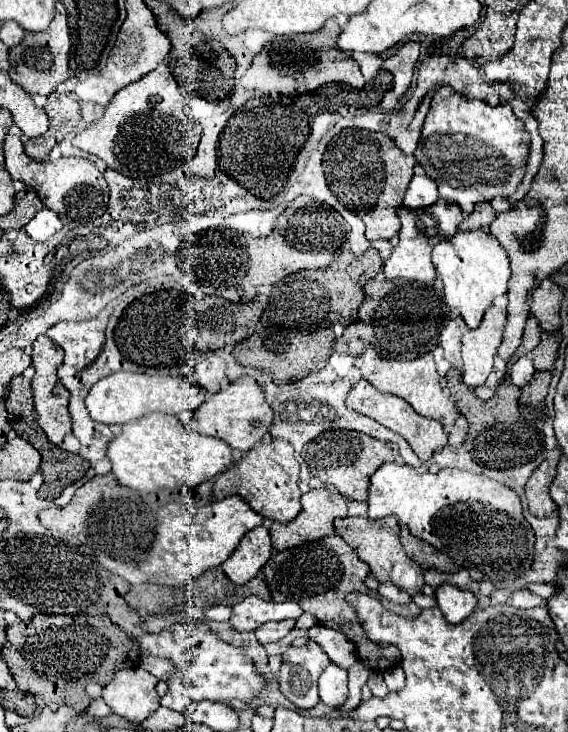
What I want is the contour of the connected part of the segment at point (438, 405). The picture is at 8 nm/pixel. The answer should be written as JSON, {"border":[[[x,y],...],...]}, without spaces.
{"border":[[[427,353],[427,357],[415,357],[415,359],[393,359],[393,387],[383,387],[379,391],[405,399],[407,403],[411,403],[411,407],[419,415],[435,419],[441,425],[453,425],[455,419],[459,417],[455,403],[449,399],[449,395],[439,385],[439,375],[435,369],[433,353]]]}

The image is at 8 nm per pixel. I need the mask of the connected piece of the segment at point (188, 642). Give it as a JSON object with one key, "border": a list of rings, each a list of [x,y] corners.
{"border":[[[185,623],[173,625],[171,631],[165,633],[149,633],[139,637],[139,647],[143,655],[159,655],[167,657],[177,665],[177,673],[169,679],[169,691],[161,697],[161,705],[175,711],[185,711],[193,701],[225,701],[225,699],[239,699],[249,701],[255,693],[259,693],[265,685],[263,677],[259,677],[255,665],[249,661],[247,651],[243,647],[231,647],[217,639],[201,623]]]}

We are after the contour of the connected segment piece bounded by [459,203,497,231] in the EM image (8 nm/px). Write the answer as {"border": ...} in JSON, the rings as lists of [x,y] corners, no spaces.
{"border":[[[479,203],[475,207],[475,211],[461,221],[459,229],[461,231],[473,231],[473,229],[479,229],[479,227],[489,227],[495,217],[497,217],[497,213],[491,209],[489,203]]]}

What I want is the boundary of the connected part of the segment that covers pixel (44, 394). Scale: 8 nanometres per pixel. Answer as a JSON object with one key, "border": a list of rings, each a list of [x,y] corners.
{"border":[[[41,335],[37,337],[37,341],[33,343],[33,367],[35,367],[35,377],[33,377],[33,397],[35,397],[35,411],[39,415],[37,423],[39,427],[45,431],[45,435],[55,443],[61,445],[65,435],[71,433],[71,417],[67,411],[67,403],[69,403],[69,393],[67,389],[61,385],[61,381],[57,379],[57,369],[63,363],[63,349],[59,349],[59,345],[55,345],[49,337]]]}

